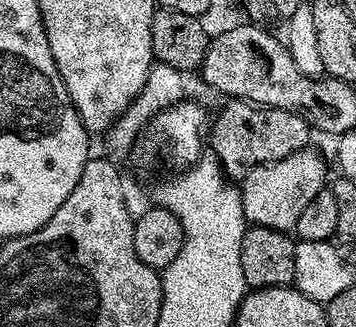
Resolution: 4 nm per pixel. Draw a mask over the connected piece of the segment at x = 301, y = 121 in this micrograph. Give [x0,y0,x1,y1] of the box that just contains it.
[209,99,312,179]

